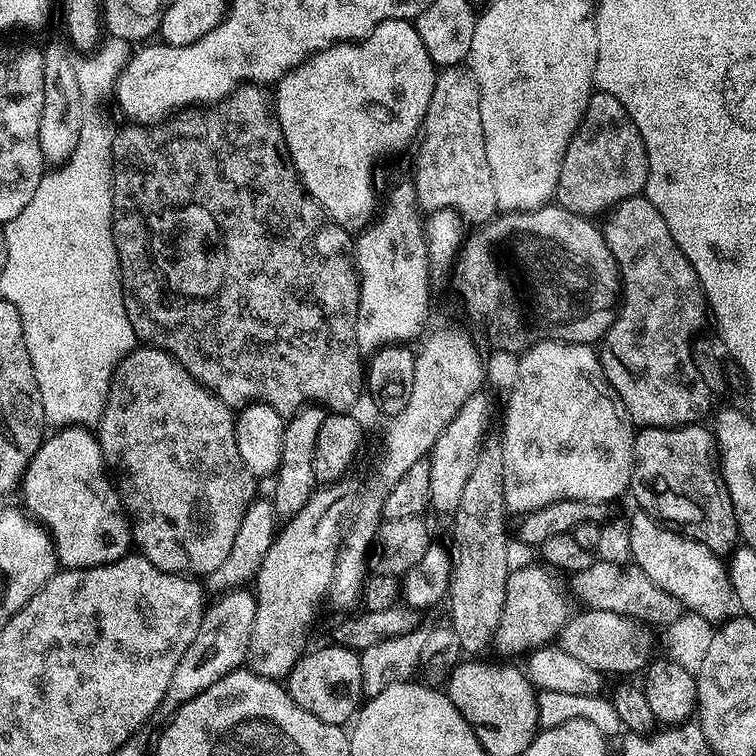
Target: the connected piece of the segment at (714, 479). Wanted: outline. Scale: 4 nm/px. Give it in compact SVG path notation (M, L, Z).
M703 423L683 428L641 427L632 455L630 496L649 516L683 532L687 539L702 542L718 557L727 557L738 547L740 531L726 482L718 471L716 437Z

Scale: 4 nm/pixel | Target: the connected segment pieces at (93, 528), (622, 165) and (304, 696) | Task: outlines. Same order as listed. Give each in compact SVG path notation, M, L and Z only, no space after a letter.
M64 428L52 437L49 435L33 454L24 471L23 490L23 507L37 521L46 525L57 561L65 569L97 568L100 564L112 564L129 555L134 541L128 514L124 510L124 502L120 499L117 485L105 465L100 441L93 433L91 436L84 428Z
M593 91L584 111L584 120L570 138L570 146L566 146L555 203L579 216L596 218L623 200L641 195L647 181L648 155L638 126L634 126L626 106L622 106L614 94Z
M331 647L320 648L317 652L305 651L288 673L286 687L289 698L302 706L302 710L310 710L314 718L322 718L327 724L344 726L357 715L362 704L360 696L365 695L362 662L360 652L355 648Z

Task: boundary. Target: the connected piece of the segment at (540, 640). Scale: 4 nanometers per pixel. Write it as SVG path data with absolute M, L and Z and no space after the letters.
M543 563L513 567L506 582L505 608L496 630L495 647L504 652L521 652L543 648L560 635L560 631L573 619L574 611L568 605L568 592L564 589L565 577L555 568Z

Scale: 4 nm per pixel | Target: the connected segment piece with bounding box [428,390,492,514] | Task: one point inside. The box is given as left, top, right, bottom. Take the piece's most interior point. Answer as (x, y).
(455, 453)

